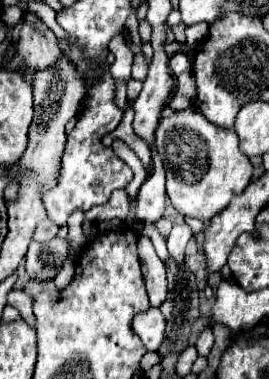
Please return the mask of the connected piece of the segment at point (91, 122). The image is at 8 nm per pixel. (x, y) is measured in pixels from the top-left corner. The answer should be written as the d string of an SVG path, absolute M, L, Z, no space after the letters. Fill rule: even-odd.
M109 71L101 73L91 83L83 103L85 107L79 113L73 131L67 133L67 145L61 157L61 175L57 179L57 185L45 191L43 197L49 219L59 227L67 225L67 217L75 209L89 211L95 205L105 205L115 189L125 189L125 185L133 179L131 167L121 161L111 147L105 147L101 143L101 139L109 135L123 117L123 111L115 105L115 79Z

